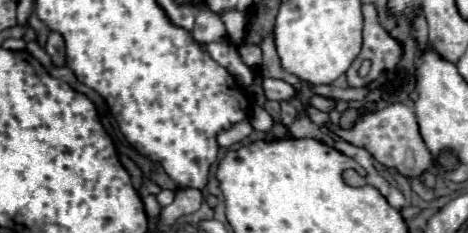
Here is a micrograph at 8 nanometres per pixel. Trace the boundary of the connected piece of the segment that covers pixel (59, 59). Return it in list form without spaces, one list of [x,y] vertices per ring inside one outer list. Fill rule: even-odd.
[[[50,33],[48,43],[46,43],[46,53],[52,57],[52,63],[62,67],[66,65],[66,47],[64,47],[64,39],[60,33]]]

